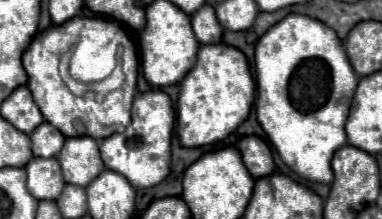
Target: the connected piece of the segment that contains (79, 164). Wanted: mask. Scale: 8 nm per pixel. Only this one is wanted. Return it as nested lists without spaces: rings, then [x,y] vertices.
[[[88,136],[66,138],[65,141],[62,152],[58,154],[64,180],[68,184],[76,184],[84,188],[104,170],[98,144],[94,138]]]

